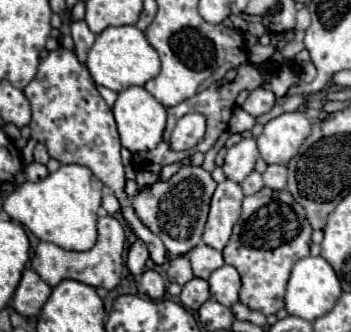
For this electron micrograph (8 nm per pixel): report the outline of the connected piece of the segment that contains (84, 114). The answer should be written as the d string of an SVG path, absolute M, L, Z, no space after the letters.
M58 47L56 51L50 51L38 67L36 77L24 87L24 93L32 105L32 137L46 145L52 159L58 159L60 163L76 163L88 167L104 185L108 185L114 195L120 199L122 215L126 223L132 227L136 237L146 241L150 259L156 265L162 265L166 261L166 247L160 241L158 235L154 235L150 229L146 229L140 219L136 217L132 205L128 203L128 197L124 193L124 165L120 161L120 137L116 131L116 121L112 115L112 109L106 105L106 101L98 95L94 89L94 81L88 73L88 69L76 59L76 55L64 47Z

